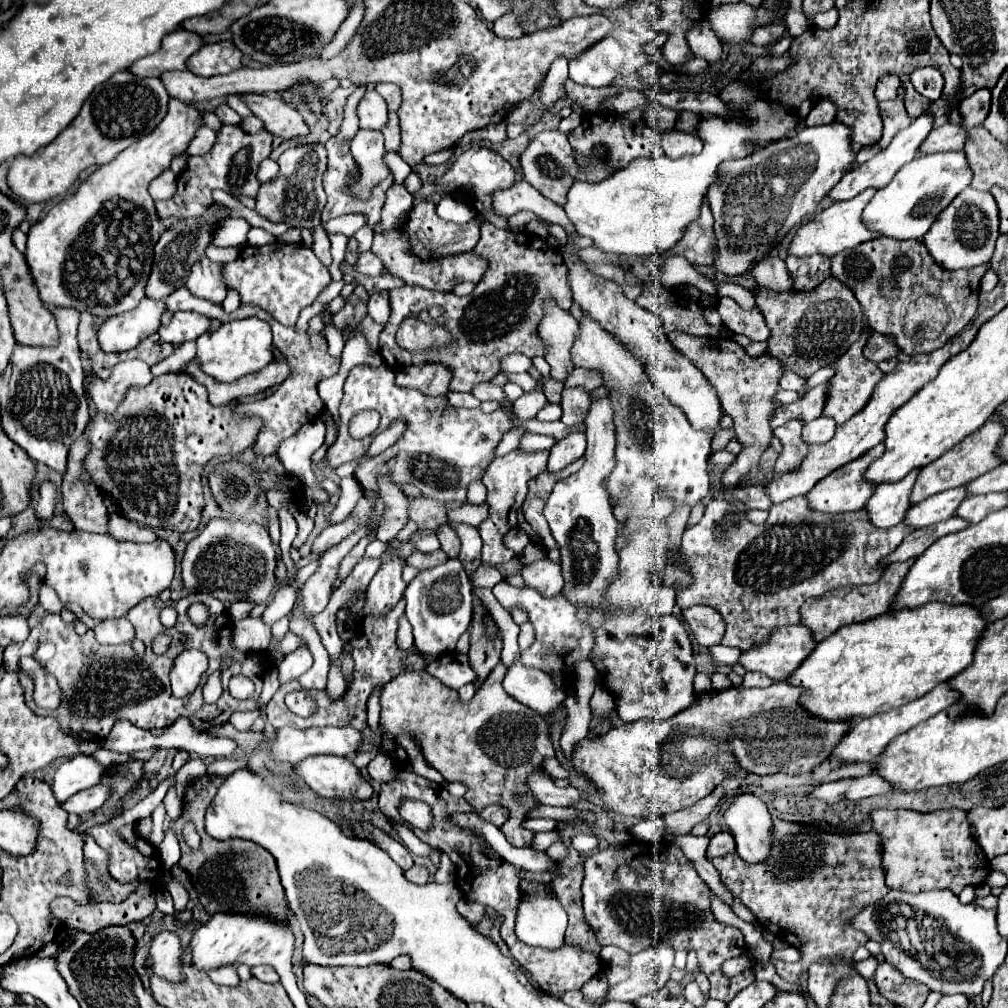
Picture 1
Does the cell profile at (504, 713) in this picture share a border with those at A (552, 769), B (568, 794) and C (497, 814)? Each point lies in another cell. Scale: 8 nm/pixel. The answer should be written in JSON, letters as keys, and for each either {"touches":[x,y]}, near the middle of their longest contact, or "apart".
{"A":{"touches":[544,758]},"B":{"touches":[536,800]},"C":{"touches":[498,805]}}

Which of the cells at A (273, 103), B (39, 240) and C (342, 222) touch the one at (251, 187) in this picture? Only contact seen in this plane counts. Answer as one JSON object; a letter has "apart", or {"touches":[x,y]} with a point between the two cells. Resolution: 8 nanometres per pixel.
{"A":{"touches":[269,132]},"B":{"touches":[156,211]},"C":"apart"}

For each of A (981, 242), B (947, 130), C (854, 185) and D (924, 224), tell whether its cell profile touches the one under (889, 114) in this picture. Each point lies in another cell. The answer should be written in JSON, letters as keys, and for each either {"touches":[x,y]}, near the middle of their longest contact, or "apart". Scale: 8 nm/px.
{"A":"apart","B":"apart","C":{"touches":[896,134]},"D":"apart"}

